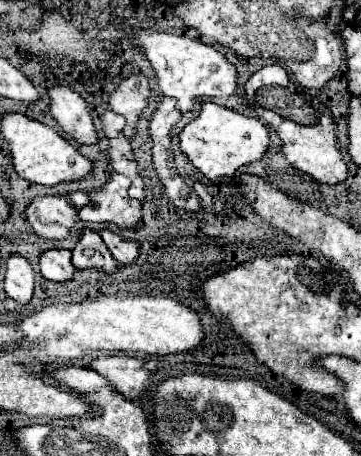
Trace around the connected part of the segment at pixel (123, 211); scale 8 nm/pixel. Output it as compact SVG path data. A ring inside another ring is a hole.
M113 173L99 189L89 191L89 203L79 209L83 221L111 221L119 227L135 227L141 221L141 201L127 195L129 179Z

